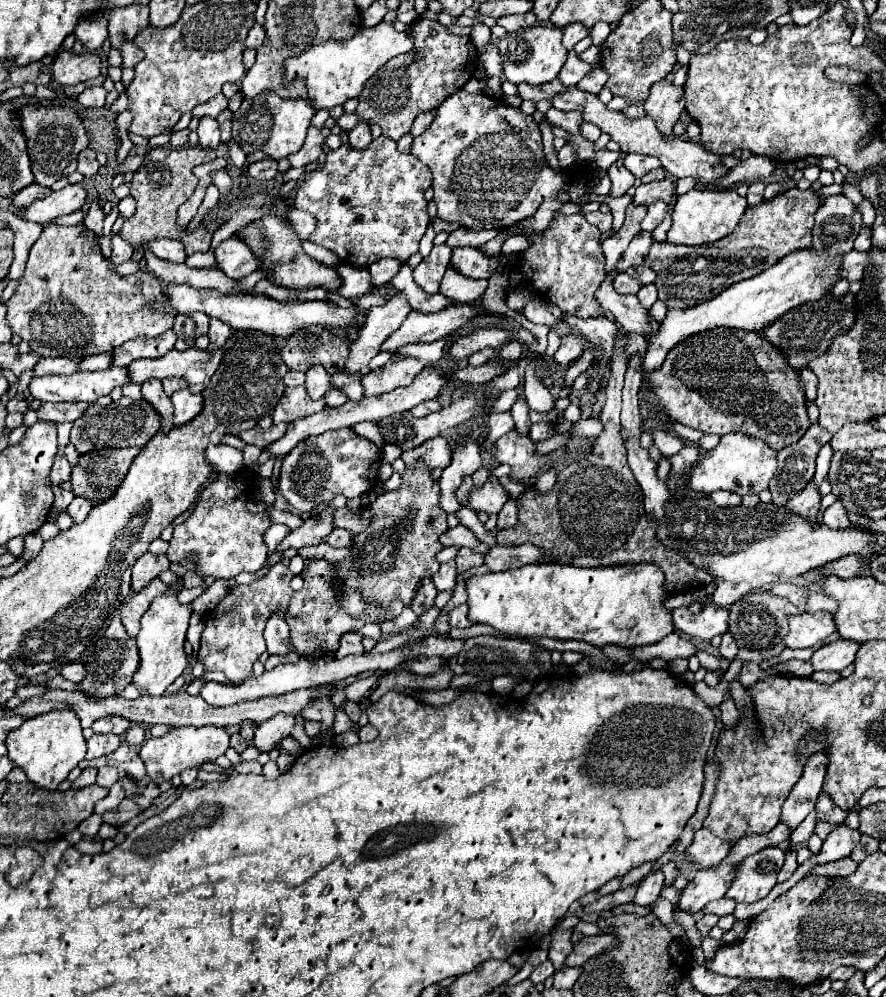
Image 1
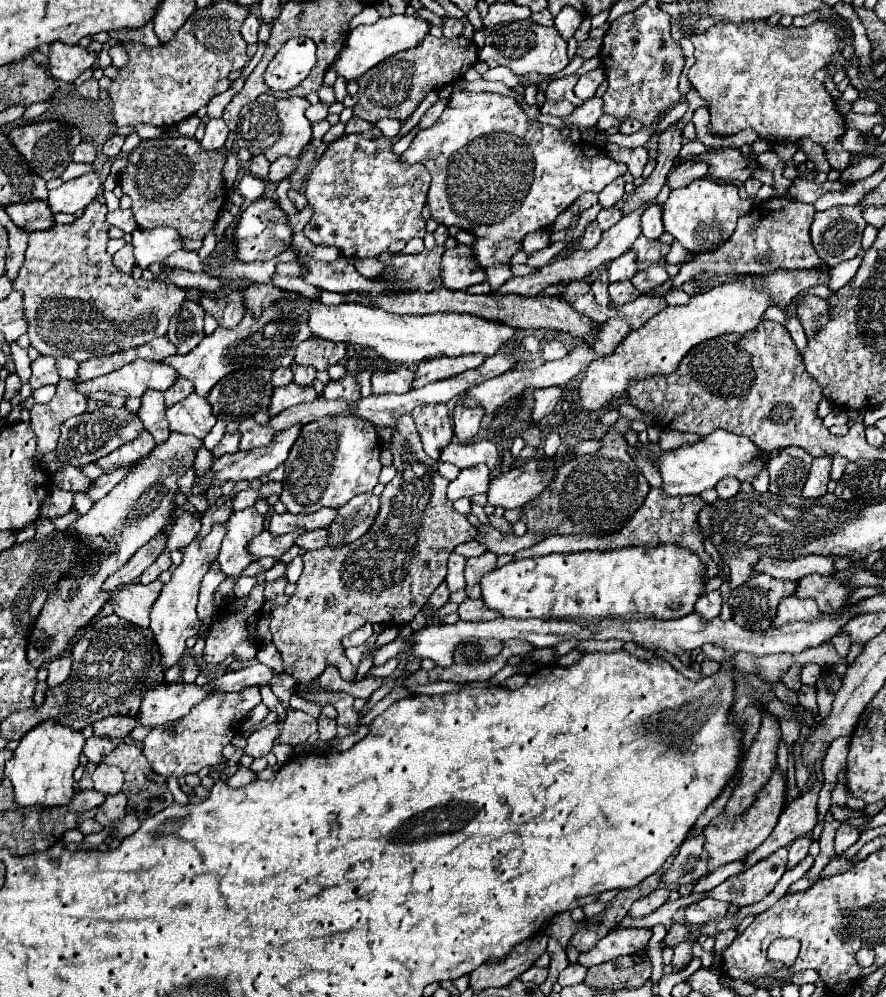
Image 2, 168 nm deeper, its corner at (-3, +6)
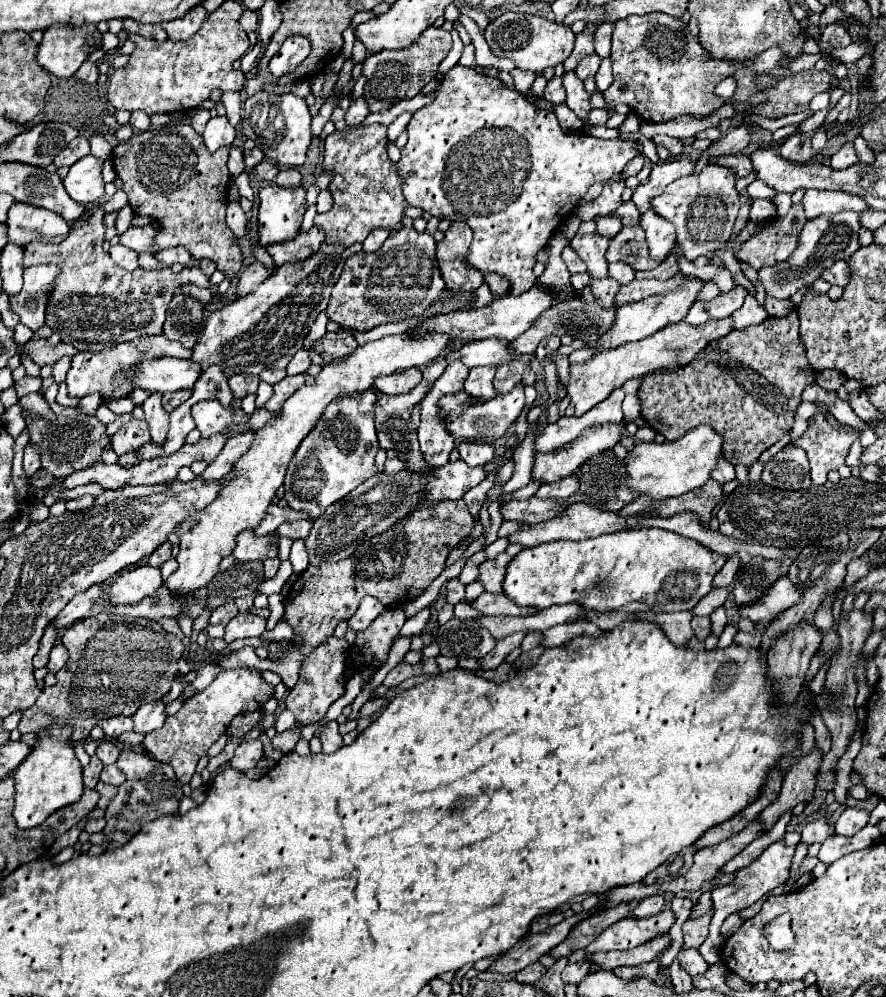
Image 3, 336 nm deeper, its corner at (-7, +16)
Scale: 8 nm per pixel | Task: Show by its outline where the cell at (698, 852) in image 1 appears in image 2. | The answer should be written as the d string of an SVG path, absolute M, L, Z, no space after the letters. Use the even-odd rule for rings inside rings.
M704 836L684 840L674 864L662 876L662 884L680 886L688 882L698 882L704 874L708 874L708 860L710 856L704 850Z

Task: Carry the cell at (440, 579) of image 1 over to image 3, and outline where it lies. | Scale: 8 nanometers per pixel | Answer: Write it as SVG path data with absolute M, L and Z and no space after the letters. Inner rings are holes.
M478 552L478 554L470 556L470 558L466 560L466 564L464 564L458 580L460 580L462 584L476 582L476 580L478 580L478 566L480 566L484 560L486 560L486 554L484 554L484 552Z

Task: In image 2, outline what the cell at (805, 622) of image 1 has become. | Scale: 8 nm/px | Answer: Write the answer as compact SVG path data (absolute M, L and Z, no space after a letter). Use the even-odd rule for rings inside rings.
M790 596L790 598L784 598L778 606L778 614L774 618L774 626L780 628L784 624L790 624L790 622L812 622L816 618L820 618L820 608L818 604L814 602L814 598L808 598L808 600L798 600L796 596Z

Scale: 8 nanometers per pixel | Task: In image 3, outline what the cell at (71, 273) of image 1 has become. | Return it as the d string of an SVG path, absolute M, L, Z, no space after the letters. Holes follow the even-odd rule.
M100 206L92 208L92 218L84 222L76 222L68 234L68 238L62 244L30 244L30 248L24 250L24 266L34 264L56 264L60 266L60 276L54 282L54 292L50 296L50 304L46 310L46 324L52 328L52 332L58 332L62 342L68 342L76 346L78 350L108 350L114 344L134 340L138 336L148 334L162 334L162 324L166 320L166 308L172 296L178 292L184 284L196 284L196 286L210 286L208 278L202 274L198 266L184 266L180 274L174 274L170 268L162 270L142 270L136 268L134 272L126 272L124 268L118 268L110 254L102 248L104 244L104 224L102 224L104 212Z

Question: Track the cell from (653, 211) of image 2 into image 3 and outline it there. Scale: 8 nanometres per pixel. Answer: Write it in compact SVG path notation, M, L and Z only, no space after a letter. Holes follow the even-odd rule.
M648 210L648 212L642 214L642 228L646 232L650 258L656 260L656 262L666 260L672 246L676 244L674 224L670 224L668 220L662 220L656 212Z

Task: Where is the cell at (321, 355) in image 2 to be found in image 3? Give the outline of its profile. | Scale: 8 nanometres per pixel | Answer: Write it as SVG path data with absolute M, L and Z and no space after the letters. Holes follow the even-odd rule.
M338 330L338 332L326 332L324 338L314 342L312 348L318 352L324 350L324 352L332 354L334 358L346 358L358 348L358 344L350 330Z

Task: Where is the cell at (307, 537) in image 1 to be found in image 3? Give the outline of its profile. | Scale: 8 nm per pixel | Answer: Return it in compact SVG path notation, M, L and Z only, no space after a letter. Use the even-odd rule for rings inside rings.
M244 530L238 534L236 538L236 548L232 550L232 556L240 562L248 562L248 560L260 560L264 562L270 556L276 556L278 548L276 542L270 544L270 536L258 538L254 536L250 530Z

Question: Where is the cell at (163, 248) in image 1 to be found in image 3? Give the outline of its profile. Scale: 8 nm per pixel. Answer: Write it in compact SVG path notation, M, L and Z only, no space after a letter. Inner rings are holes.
M132 226L128 228L122 236L120 236L120 244L122 246L128 246L136 252L142 252L142 250L148 250L152 254L156 254L156 250L152 248L152 242L154 242L154 236L156 236L156 230L152 226Z

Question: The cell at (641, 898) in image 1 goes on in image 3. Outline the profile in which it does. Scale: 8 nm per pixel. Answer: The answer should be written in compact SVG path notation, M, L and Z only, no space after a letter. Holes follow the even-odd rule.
M658 894L658 896L650 896L646 900L640 900L638 906L634 906L632 916L634 918L650 918L662 910L664 910L664 898Z

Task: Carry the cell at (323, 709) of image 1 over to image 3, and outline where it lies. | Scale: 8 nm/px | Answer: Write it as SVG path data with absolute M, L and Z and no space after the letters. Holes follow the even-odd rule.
M332 720L324 732L320 734L320 742L322 742L322 752L324 754L330 754L330 752L336 752L340 746L342 746L342 736L338 732L338 722Z

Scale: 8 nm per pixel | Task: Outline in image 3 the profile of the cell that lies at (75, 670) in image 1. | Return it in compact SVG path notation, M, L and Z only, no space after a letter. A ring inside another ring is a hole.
M56 642L56 646L54 646L54 648L52 648L52 652L50 652L48 670L50 670L52 674L56 674L60 668L64 668L64 666L66 666L66 662L68 662L68 650L64 648L64 644Z

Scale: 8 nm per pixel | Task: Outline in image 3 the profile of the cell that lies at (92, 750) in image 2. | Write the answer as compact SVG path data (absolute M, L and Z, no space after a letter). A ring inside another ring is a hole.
M100 740L100 742L98 742L96 756L102 760L104 766L114 764L114 762L118 760L118 754L120 754L120 746L118 746L114 740Z

